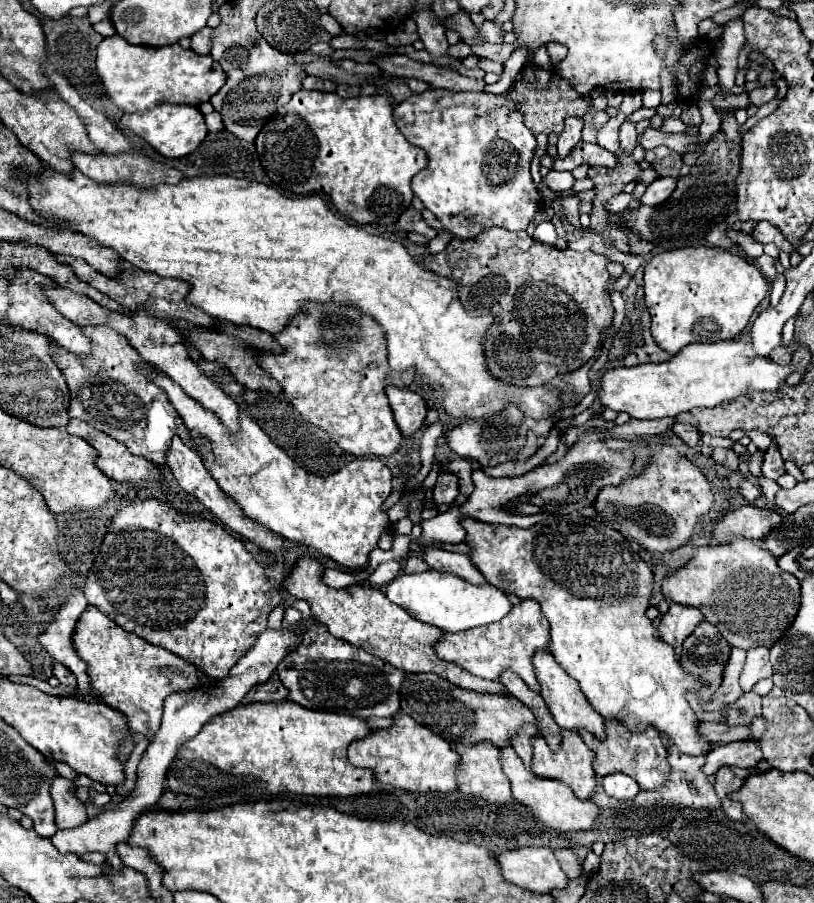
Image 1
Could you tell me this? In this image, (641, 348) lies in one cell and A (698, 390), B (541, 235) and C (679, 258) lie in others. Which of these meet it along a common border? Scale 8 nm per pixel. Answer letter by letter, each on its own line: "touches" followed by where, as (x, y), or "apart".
A: touches (654, 361)
B: apart
C: touches (651, 332)

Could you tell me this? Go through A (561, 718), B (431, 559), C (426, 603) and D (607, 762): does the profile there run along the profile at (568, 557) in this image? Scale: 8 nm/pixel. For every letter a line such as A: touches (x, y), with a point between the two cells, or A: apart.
A: touches (577, 683)
B: touches (476, 567)
C: touches (497, 587)
D: touches (636, 731)

